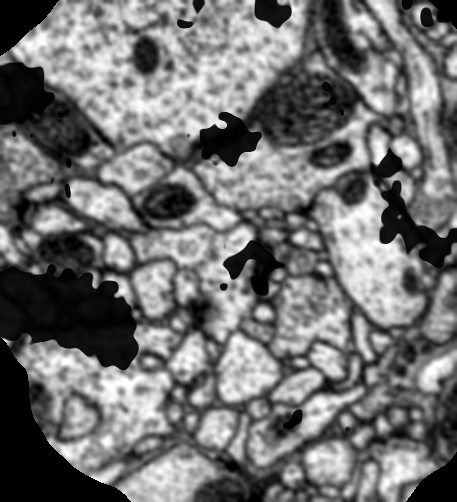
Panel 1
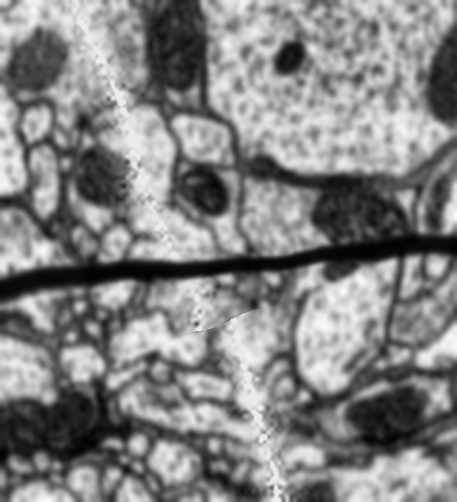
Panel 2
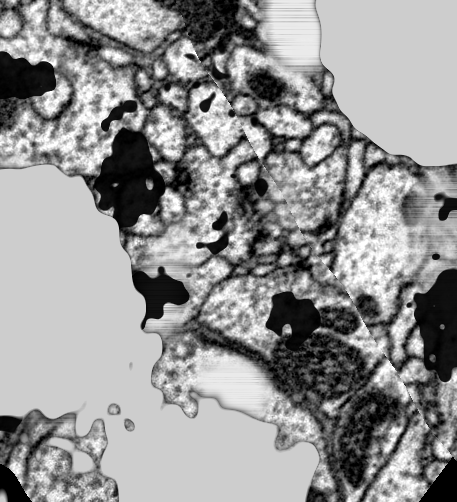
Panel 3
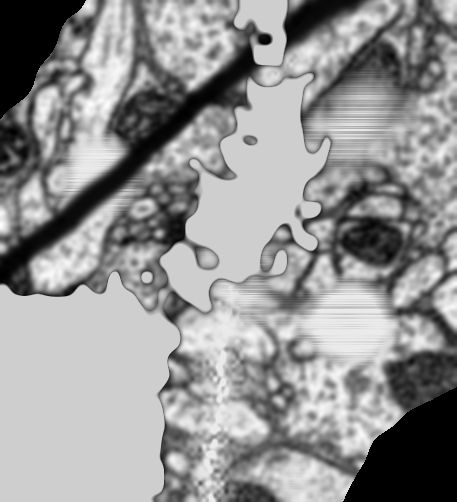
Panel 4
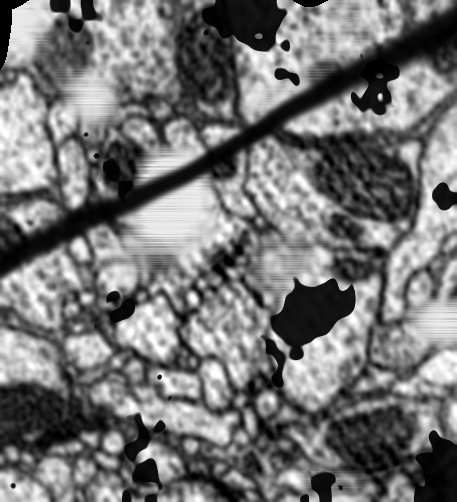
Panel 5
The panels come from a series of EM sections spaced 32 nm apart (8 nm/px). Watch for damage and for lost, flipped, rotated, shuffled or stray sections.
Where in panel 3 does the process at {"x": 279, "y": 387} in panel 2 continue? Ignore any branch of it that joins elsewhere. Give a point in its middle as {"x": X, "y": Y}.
{"x": 374, "y": 154}

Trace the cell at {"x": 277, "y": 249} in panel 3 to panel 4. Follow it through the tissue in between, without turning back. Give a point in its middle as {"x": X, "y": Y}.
{"x": 174, "y": 210}

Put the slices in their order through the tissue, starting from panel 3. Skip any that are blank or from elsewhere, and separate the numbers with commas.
3, 1, 2, 5, 4

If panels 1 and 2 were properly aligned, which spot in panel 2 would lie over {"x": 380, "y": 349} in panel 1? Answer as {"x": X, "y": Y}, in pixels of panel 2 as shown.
{"x": 277, "y": 395}

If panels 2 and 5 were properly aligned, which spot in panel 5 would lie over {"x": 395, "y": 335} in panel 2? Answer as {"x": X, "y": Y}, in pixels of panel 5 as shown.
{"x": 376, "y": 358}

